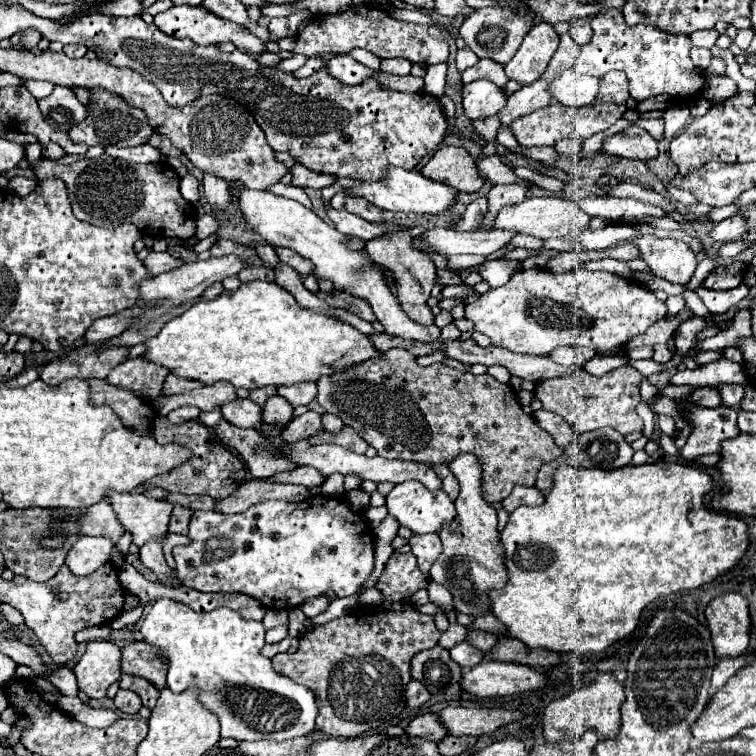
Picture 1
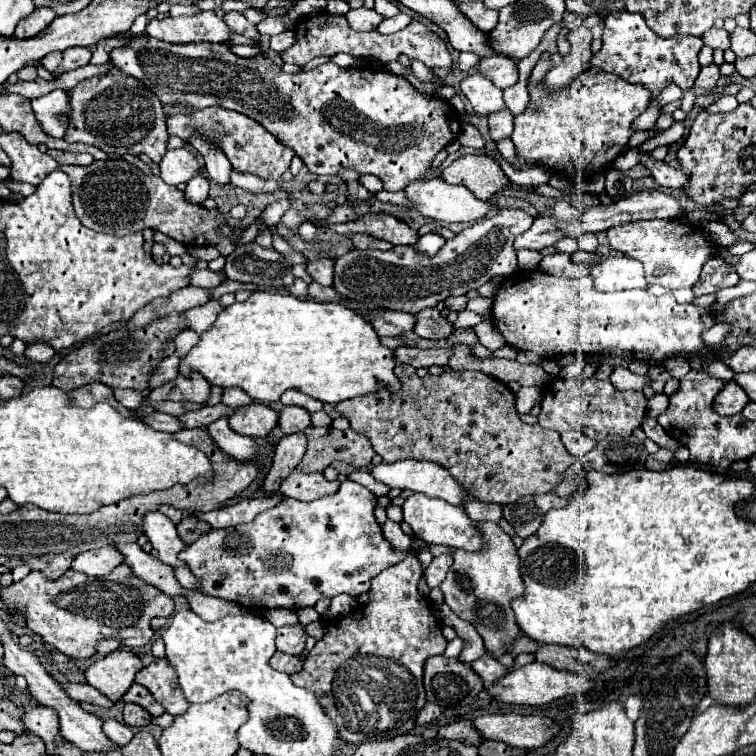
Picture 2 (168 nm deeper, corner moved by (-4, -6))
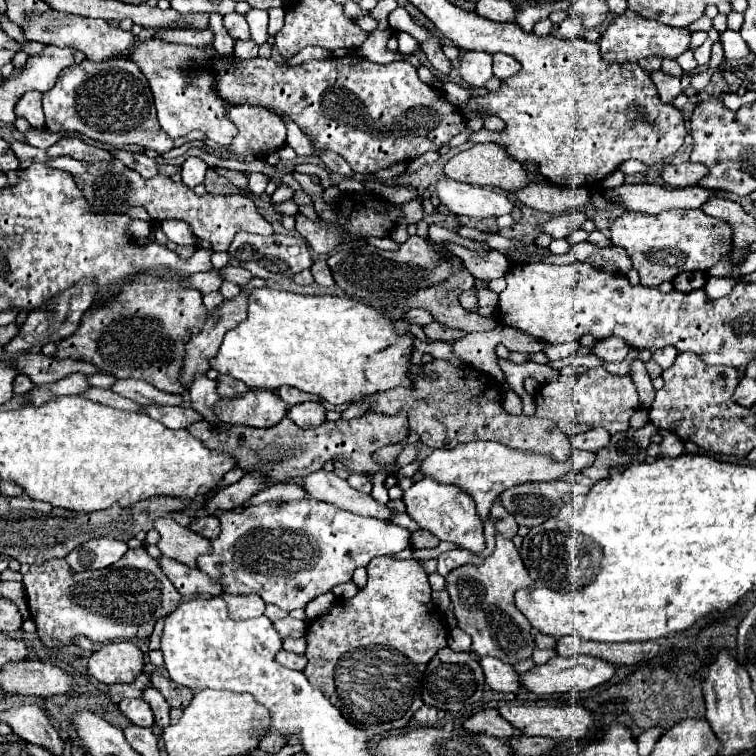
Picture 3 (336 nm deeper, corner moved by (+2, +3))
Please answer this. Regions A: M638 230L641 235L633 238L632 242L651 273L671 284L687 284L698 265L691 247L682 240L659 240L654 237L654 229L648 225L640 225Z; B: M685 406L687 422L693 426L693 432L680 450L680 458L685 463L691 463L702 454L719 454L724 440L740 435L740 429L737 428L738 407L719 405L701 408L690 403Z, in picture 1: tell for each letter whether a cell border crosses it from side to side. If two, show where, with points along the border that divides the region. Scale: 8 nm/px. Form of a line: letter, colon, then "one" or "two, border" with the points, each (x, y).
A: one
B: one

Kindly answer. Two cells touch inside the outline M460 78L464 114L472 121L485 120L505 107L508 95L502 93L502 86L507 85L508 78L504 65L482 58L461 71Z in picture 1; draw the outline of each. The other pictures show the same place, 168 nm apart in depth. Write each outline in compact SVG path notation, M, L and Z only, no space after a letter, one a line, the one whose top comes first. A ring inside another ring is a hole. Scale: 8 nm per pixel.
M490 58L479 59L477 64L461 71L460 78L463 85L476 80L489 80L489 82L498 86L498 88L502 88L508 82L504 65L498 64L498 62Z
M476 80L462 87L464 114L472 121L485 120L505 107L508 95L489 80Z

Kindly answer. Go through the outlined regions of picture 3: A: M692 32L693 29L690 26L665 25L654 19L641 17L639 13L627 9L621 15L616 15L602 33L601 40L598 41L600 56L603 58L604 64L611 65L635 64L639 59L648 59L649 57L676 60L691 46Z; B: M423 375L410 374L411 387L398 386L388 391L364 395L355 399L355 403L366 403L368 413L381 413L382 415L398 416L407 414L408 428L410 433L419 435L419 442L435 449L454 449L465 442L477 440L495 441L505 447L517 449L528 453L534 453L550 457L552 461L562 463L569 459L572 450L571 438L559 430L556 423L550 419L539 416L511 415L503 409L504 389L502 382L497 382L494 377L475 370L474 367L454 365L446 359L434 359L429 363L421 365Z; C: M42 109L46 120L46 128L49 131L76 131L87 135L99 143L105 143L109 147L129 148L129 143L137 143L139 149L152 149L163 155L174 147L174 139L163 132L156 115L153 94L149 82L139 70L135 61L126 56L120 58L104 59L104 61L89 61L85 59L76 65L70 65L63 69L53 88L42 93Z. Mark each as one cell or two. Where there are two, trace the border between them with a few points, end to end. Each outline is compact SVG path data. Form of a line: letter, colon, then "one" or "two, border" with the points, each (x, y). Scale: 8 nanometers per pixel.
A: one
B: one
C: one

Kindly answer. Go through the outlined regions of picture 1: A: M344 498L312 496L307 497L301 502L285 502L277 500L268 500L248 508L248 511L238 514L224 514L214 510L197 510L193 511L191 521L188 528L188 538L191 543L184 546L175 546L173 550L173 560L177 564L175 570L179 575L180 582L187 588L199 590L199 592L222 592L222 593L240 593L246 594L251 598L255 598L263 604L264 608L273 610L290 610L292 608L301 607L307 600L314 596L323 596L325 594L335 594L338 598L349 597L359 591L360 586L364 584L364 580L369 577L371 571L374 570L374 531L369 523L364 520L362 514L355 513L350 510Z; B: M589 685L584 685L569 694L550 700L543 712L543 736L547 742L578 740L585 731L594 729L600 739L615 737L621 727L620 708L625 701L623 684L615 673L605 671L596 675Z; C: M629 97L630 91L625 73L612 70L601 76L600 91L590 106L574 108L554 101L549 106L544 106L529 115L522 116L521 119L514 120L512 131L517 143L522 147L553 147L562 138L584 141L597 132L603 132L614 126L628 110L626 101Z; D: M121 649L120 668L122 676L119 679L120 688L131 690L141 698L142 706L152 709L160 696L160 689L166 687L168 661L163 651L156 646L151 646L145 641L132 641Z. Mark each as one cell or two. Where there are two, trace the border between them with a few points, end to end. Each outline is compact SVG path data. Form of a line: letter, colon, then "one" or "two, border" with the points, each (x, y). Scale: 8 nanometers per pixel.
A: one
B: one
C: one
D: two, border (122, 673), (140, 675), (159, 689)

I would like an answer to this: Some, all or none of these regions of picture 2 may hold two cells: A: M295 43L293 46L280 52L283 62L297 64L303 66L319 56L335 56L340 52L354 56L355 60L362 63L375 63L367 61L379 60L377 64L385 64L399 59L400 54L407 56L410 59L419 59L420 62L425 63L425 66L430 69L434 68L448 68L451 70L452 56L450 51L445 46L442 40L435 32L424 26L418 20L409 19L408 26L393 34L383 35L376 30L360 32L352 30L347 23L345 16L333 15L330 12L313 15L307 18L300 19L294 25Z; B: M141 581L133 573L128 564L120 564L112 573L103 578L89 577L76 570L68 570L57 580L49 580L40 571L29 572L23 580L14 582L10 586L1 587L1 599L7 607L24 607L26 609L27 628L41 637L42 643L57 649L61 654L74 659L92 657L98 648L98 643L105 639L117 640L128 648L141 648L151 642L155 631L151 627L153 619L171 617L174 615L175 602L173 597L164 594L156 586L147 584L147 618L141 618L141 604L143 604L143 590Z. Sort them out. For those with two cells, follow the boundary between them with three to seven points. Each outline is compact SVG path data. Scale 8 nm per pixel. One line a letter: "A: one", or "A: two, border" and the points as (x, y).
A: one
B: one

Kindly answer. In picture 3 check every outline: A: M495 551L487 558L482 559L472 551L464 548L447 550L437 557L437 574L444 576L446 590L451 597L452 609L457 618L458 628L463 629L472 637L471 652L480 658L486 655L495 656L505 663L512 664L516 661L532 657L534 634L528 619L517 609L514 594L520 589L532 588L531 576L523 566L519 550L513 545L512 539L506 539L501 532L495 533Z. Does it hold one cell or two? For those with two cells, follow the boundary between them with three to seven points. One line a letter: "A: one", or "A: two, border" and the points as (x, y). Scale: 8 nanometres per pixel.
A: two, border (482, 559), (477, 563), (461, 564), (444, 576)

